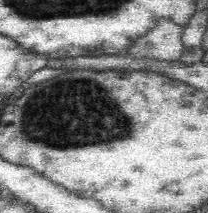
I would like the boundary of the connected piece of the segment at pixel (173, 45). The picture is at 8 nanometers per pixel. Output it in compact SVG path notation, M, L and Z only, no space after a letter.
M158 18L153 26L127 49L132 56L154 58L160 61L179 61L185 51L180 27L173 19Z

